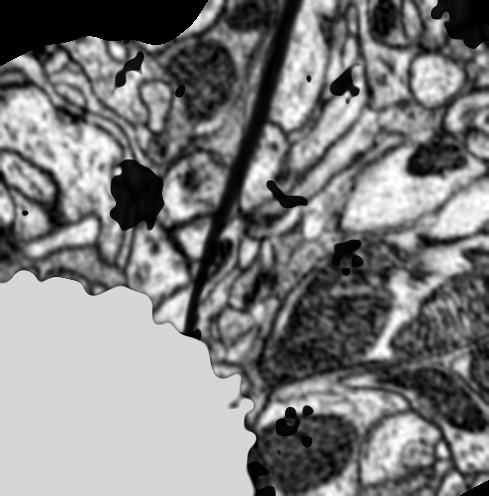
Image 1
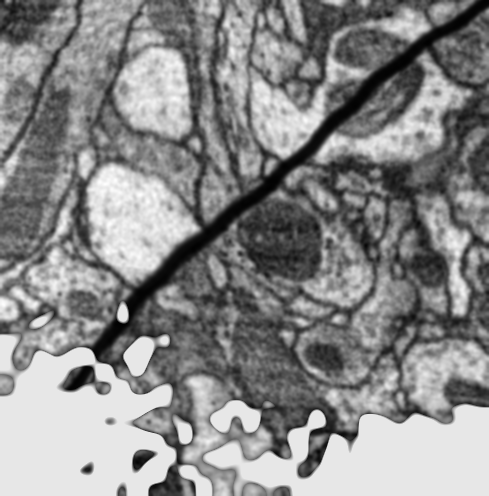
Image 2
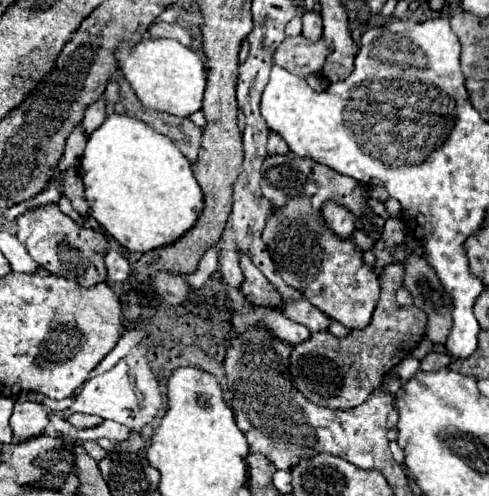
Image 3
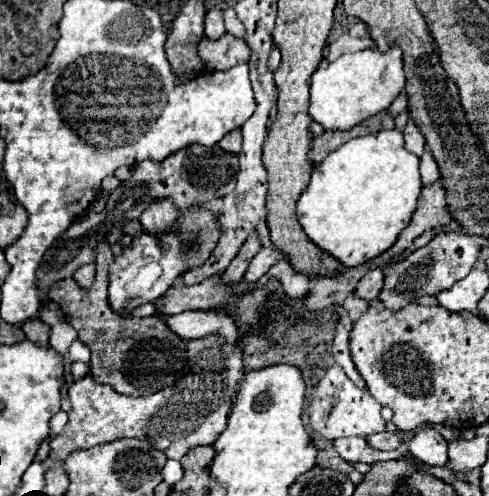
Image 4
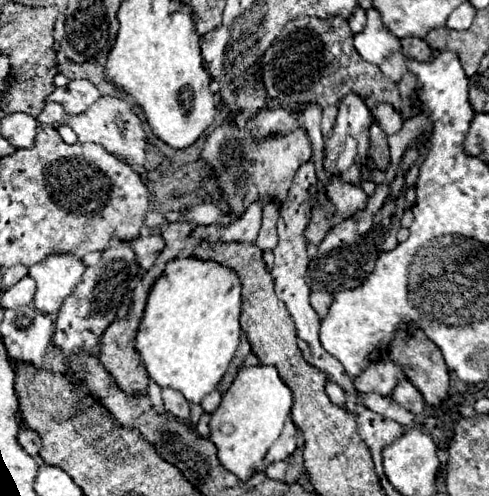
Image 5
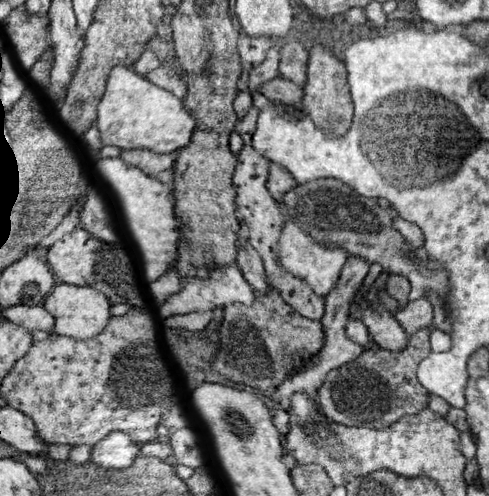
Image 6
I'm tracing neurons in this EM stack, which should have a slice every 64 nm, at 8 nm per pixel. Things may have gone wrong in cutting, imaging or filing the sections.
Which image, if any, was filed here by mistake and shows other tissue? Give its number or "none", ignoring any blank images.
1

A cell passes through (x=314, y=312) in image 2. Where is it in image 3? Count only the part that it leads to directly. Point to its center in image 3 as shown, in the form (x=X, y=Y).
(x=301, y=312)

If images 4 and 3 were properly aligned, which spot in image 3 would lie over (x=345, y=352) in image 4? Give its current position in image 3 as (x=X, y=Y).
(x=128, y=335)

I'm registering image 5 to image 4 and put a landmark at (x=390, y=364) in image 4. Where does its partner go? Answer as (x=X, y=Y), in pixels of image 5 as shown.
(x=91, y=181)

